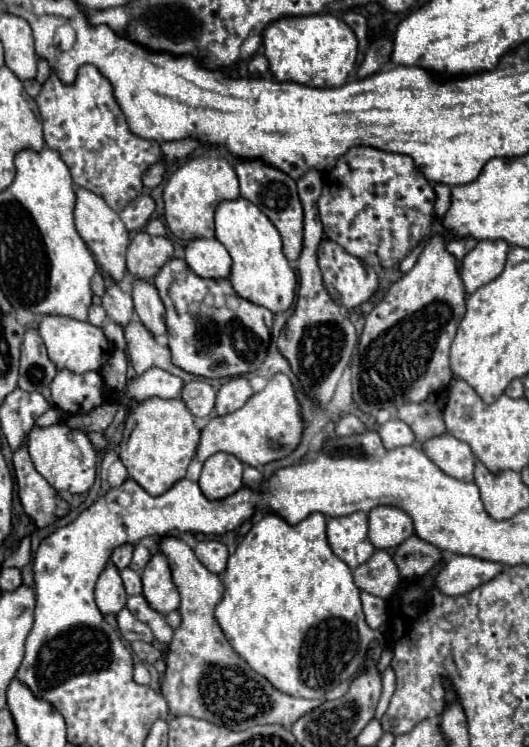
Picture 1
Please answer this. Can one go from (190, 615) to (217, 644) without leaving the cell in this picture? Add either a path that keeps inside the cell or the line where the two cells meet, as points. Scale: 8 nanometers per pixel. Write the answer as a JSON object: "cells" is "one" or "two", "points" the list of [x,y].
{"cells":"one","points":[[216,646]]}

